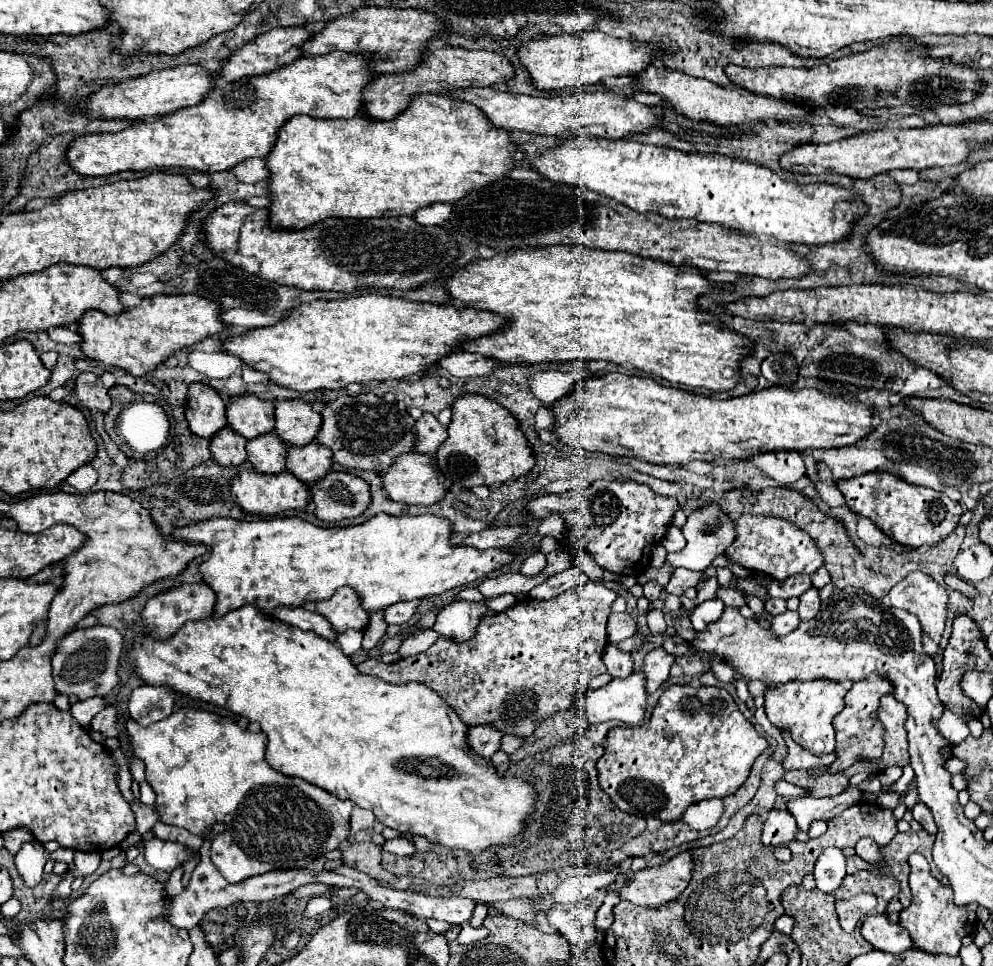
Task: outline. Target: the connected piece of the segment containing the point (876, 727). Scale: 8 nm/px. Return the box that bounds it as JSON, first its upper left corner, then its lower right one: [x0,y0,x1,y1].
[831,676,891,774]

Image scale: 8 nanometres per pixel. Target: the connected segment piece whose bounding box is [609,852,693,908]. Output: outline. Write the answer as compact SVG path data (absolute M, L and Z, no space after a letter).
M679 852L675 858L661 866L637 872L633 882L625 882L623 874L619 874L617 882L613 882L609 888L617 890L621 900L655 908L675 900L687 888L691 870L693 856L689 852Z

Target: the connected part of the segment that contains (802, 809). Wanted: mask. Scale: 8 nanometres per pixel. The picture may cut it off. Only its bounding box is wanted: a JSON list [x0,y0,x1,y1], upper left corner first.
[785,786,861,832]

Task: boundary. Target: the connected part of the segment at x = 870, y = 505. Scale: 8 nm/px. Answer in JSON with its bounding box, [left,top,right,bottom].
[837,472,963,550]

